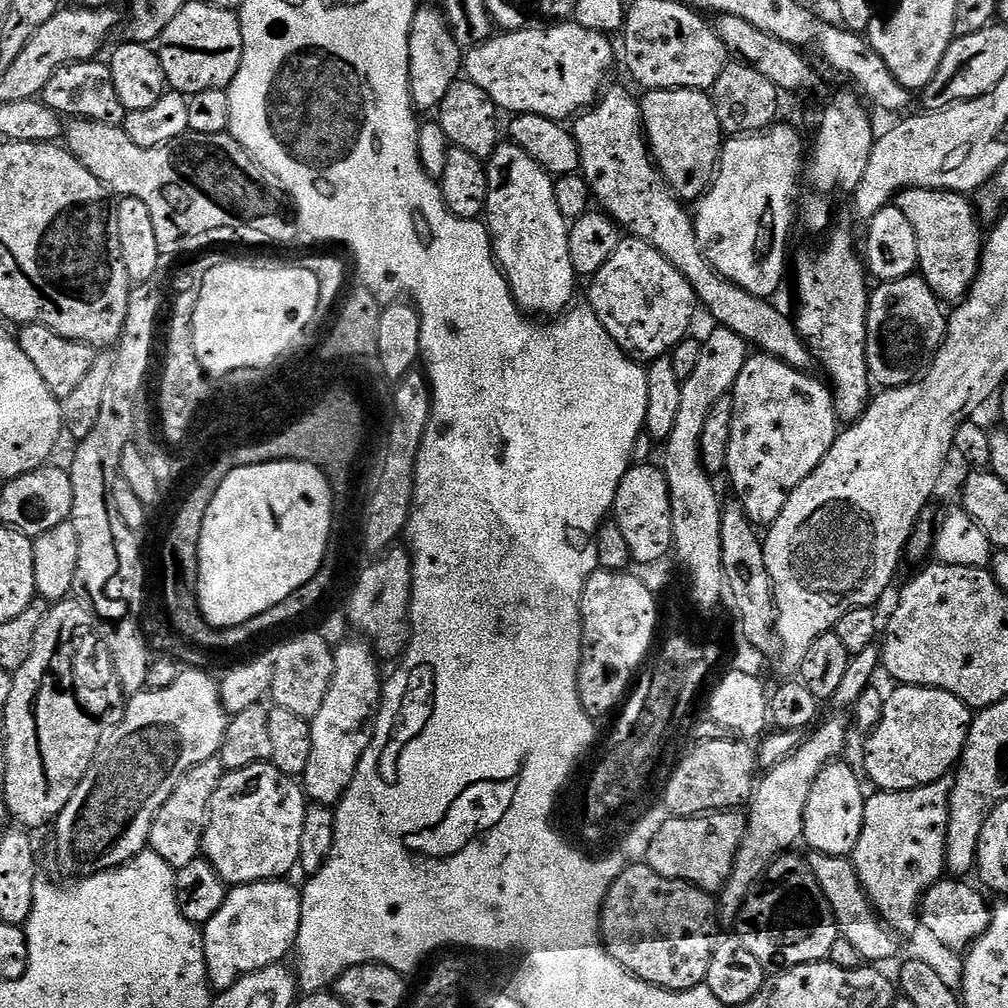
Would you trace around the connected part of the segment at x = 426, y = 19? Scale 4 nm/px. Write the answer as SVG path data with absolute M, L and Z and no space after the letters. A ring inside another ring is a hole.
M417 7L416 17L410 26L410 94L412 103L421 113L439 109L442 98L450 90L450 86L455 84L462 72L462 45L456 41L456 35L449 28L447 20L444 19L443 11L439 7L424 8Z

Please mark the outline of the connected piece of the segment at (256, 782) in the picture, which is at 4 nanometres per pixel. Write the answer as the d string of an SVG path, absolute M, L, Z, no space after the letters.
M271 762L246 766L237 772L225 771L218 790L214 790L208 810L208 816L216 816L216 824L205 823L202 837L203 859L212 863L225 885L279 880L287 877L287 872L297 871L302 846L302 822L306 818L308 804L304 800L303 790L296 784L299 783L293 777L278 770Z

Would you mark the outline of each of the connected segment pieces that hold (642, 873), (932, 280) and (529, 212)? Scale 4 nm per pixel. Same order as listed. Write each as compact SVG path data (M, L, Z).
M646 862L629 863L610 886L600 908L600 938L608 951L627 970L642 982L665 988L668 992L685 992L701 987L707 981L710 962L716 953L718 935L718 904L709 893L685 880L662 878Z
M907 188L900 192L894 206L906 214L910 226L914 226L914 238L918 238L918 272L941 302L959 302L968 295L980 269L980 257L984 254L985 233L980 233L980 220L972 209L967 195L958 192L939 192L933 188Z
M511 142L497 144L491 156L487 157L486 167L488 169L486 223L488 231L492 234L492 246L497 261L504 275L508 277L512 297L515 298L519 308L533 317L559 317L573 303L572 295L576 292L578 277L574 270L574 262L570 262L568 245L570 220L558 210L553 177L526 150Z

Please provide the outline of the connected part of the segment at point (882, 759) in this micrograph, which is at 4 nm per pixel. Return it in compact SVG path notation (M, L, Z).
M896 686L893 687L893 692L887 693L884 702L884 713L880 715L880 721L876 723L872 729L868 740L864 744L864 768L868 771L870 779L876 783L877 789L886 792L901 792L902 790L910 790L911 788L921 788L924 784L933 784L935 780L943 780L955 769L961 754L964 752L964 743L968 737L968 727L972 724L974 715L973 709L969 708L963 700L960 700L954 694L944 692L941 688L917 688L915 686Z

